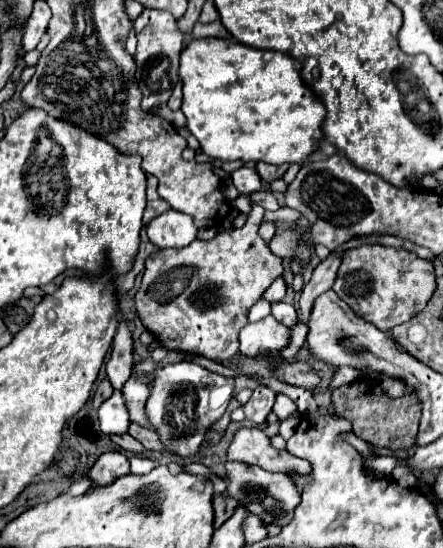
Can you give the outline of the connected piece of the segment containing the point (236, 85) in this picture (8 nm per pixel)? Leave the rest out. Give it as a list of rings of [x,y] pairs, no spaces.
[[[208,38],[208,40],[192,40],[188,44],[188,48],[180,54],[180,76],[184,80],[184,98],[182,98],[182,112],[188,120],[188,130],[198,138],[200,148],[204,154],[216,158],[216,160],[242,160],[242,162],[266,162],[266,164],[300,164],[304,166],[308,162],[308,156],[318,148],[318,142],[324,138],[322,134],[322,122],[326,118],[326,108],[322,104],[322,100],[304,84],[302,76],[300,76],[300,62],[292,60],[286,54],[280,52],[272,52],[272,50],[258,50],[258,48],[248,48],[236,40],[222,40],[222,38]]]

